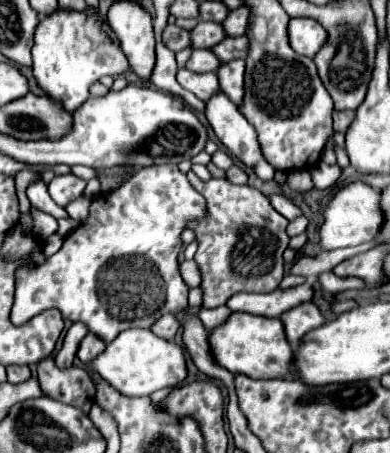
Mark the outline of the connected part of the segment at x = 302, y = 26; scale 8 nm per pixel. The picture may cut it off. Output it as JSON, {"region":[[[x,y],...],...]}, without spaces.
{"region":[[[292,18],[288,26],[288,34],[290,34],[292,50],[296,50],[296,54],[310,58],[322,48],[328,36],[326,30],[312,18]]]}

